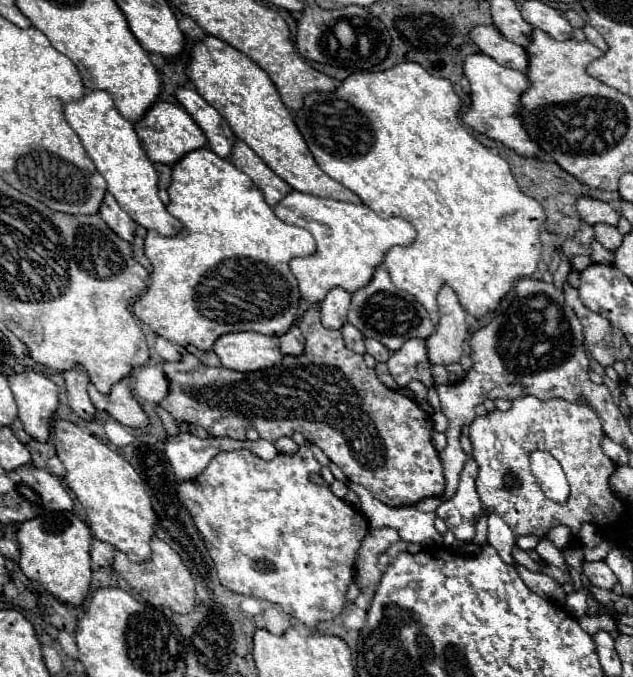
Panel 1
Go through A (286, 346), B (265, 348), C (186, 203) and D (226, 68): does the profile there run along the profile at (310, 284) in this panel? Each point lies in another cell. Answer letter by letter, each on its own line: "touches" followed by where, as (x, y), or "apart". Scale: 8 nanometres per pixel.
A: apart
B: apart
C: touches (299, 256)
D: touches (326, 197)

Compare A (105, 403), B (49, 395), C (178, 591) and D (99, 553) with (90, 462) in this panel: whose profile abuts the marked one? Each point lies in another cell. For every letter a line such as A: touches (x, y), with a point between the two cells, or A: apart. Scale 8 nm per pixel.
A: apart
B: touches (51, 428)
C: touches (136, 561)
D: touches (106, 542)

